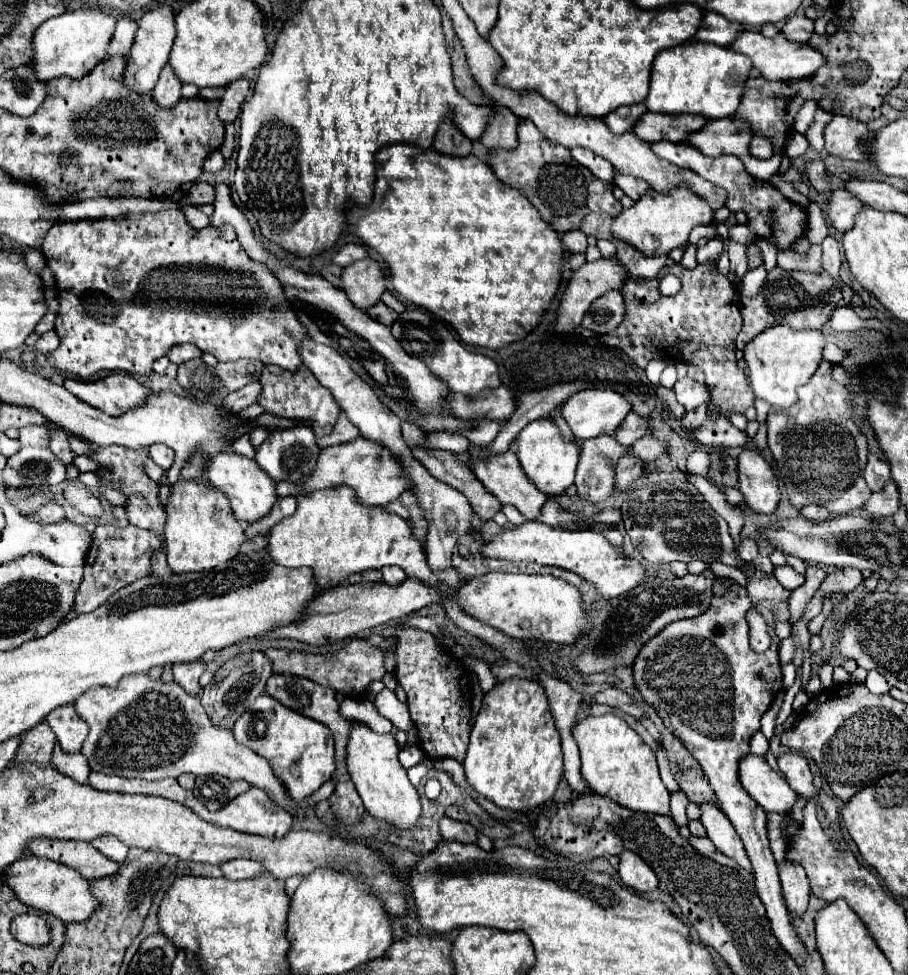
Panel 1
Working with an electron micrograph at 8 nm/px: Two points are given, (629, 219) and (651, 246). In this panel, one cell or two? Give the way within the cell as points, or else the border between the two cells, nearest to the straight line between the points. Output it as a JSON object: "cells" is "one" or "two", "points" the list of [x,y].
{"cells":"one","points":[[640,245],[646,247]]}

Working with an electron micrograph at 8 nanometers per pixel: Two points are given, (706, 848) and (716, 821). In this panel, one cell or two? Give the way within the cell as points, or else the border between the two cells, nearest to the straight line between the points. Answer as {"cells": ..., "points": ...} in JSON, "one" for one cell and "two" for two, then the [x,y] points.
{"cells":"two","points":[[706,836],[720,852],[723,852],[728,858],[736,862],[739,869]]}

